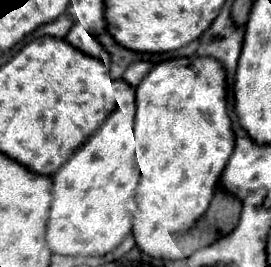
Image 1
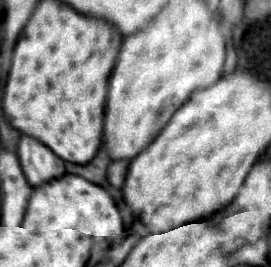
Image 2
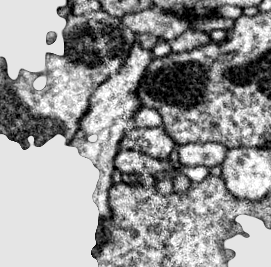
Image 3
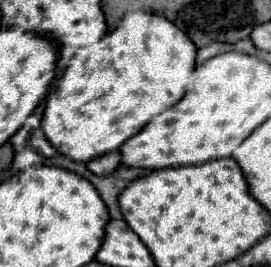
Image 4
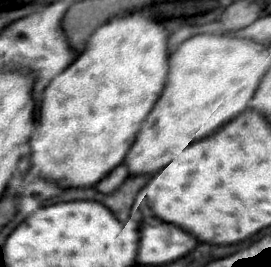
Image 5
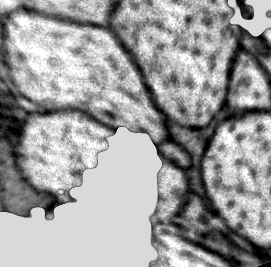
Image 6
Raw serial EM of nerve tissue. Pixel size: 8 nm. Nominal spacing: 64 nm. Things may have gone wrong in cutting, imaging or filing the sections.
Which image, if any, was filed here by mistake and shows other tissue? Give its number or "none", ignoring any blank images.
3

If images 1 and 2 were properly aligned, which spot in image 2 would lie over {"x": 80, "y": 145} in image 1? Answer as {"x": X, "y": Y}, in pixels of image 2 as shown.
{"x": 106, "y": 87}

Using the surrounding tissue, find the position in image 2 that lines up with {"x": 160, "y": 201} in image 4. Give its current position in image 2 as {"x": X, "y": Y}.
{"x": 76, "y": 124}

